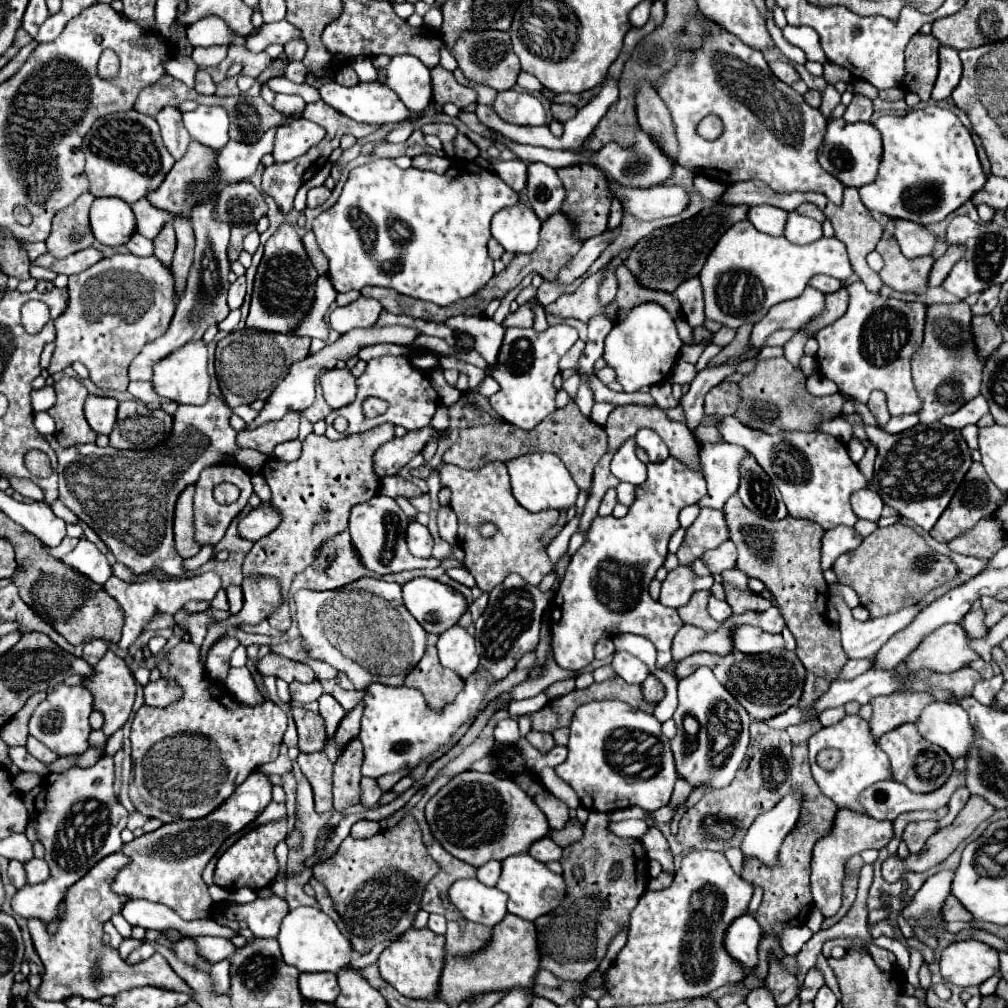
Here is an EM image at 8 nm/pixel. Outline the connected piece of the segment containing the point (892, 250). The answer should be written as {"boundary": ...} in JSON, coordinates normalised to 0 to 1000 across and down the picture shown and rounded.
{"boundary":[[[886,235],[874,237],[870,241],[870,249],[878,257],[878,265],[872,273],[880,285],[904,291],[916,291],[920,287],[920,273],[926,265],[924,253],[912,257],[900,257]]]}

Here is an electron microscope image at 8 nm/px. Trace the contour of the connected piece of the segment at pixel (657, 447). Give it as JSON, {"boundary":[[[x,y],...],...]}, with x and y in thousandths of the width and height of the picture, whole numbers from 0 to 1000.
{"boundary":[[[636,426],[632,430],[632,434],[630,434],[630,439],[632,439],[632,443],[636,443],[644,451],[644,457],[646,459],[654,459],[654,457],[660,457],[664,453],[662,441],[646,426]]]}

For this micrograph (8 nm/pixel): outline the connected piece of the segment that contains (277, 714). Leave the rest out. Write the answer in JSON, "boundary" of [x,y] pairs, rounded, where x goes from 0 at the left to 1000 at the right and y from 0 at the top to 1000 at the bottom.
{"boundary":[[[180,636],[172,646],[156,660],[162,674],[174,676],[182,689],[174,697],[156,703],[142,699],[130,717],[130,739],[132,739],[132,775],[128,779],[128,791],[134,803],[146,811],[154,811],[162,816],[178,813],[199,813],[207,805],[213,805],[223,793],[237,781],[247,767],[277,749],[279,731],[285,723],[285,707],[271,695],[261,695],[253,701],[241,701],[231,695],[231,689],[221,678],[213,678],[205,670],[199,656],[199,642]]]}

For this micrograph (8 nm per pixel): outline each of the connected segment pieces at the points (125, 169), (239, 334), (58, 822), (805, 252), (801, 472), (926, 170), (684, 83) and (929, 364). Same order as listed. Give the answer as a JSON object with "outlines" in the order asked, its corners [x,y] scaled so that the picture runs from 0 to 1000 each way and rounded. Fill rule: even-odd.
{"outlines":[[[[134,108],[96,118],[82,138],[82,152],[86,156],[88,191],[94,195],[118,195],[128,203],[154,189],[174,162],[160,140],[156,120]]],[[[237,326],[227,330],[215,340],[213,368],[223,400],[231,406],[237,402],[247,402],[255,396],[265,396],[277,378],[285,372],[289,360],[295,360],[307,352],[307,334],[289,334],[281,330],[257,328],[257,326]]],[[[102,749],[92,761],[80,763],[80,761],[70,761],[63,767],[51,767],[43,773],[41,785],[35,793],[35,803],[37,803],[37,832],[45,840],[45,854],[49,858],[51,870],[43,876],[35,878],[25,878],[21,880],[15,890],[11,892],[11,900],[15,906],[19,906],[25,912],[41,912],[45,916],[53,914],[57,908],[57,902],[63,894],[63,888],[66,882],[76,876],[94,856],[98,856],[102,850],[118,846],[122,842],[122,832],[120,824],[126,818],[126,803],[118,797],[118,793],[112,787],[112,753],[108,749]]],[[[741,217],[733,219],[713,237],[713,241],[707,245],[705,253],[701,255],[697,269],[693,271],[693,277],[695,277],[697,289],[699,289],[699,314],[713,318],[727,326],[733,326],[739,320],[749,322],[761,313],[761,309],[767,303],[781,299],[781,297],[789,297],[793,291],[797,291],[803,277],[813,271],[824,273],[832,279],[838,279],[846,271],[844,261],[840,259],[838,243],[832,237],[814,235],[805,243],[787,243],[779,235],[767,235],[767,233],[759,233],[759,231],[751,229]]],[[[727,412],[717,414],[711,420],[711,426],[717,438],[737,441],[741,443],[741,447],[747,449],[749,457],[765,473],[765,479],[775,487],[785,513],[807,515],[816,525],[824,525],[830,521],[840,523],[848,521],[850,511],[842,501],[842,493],[846,487],[862,483],[862,475],[844,457],[838,441],[832,436],[820,430],[797,430],[797,428],[763,432],[739,424]]],[[[920,104],[896,116],[876,114],[866,124],[876,136],[876,158],[868,182],[852,188],[854,199],[862,209],[920,225],[936,219],[979,182],[963,132],[941,108]]],[[[693,21],[693,25],[699,31],[697,45],[693,49],[674,51],[672,63],[658,74],[652,86],[656,98],[660,100],[668,116],[668,124],[674,140],[672,162],[682,170],[686,170],[688,174],[699,174],[717,184],[753,178],[773,191],[809,189],[809,191],[816,191],[824,201],[834,203],[836,189],[838,189],[836,182],[832,182],[832,178],[822,174],[811,162],[811,148],[816,140],[818,126],[820,126],[820,118],[814,114],[814,110],[803,106],[789,88],[773,80],[765,72],[761,61],[753,51],[741,47],[729,35],[721,33],[709,23]],[[701,114],[711,114],[717,120],[717,132],[709,140],[701,140],[691,132],[693,120]]],[[[957,299],[945,303],[922,303],[918,316],[918,336],[904,356],[906,380],[914,396],[912,418],[926,420],[938,410],[949,408],[955,400],[971,392],[975,358],[969,354],[963,330],[963,307]]]]}

